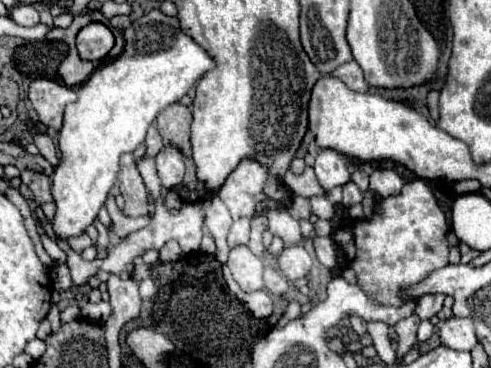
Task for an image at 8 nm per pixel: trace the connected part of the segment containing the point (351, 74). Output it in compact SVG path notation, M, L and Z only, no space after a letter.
M356 61L344 63L344 65L338 67L332 75L338 77L338 79L342 79L342 81L344 81L350 89L354 89L354 91L368 91L368 89L370 89L370 85L366 83L366 79L364 79L364 75L362 75L362 69L358 67Z

